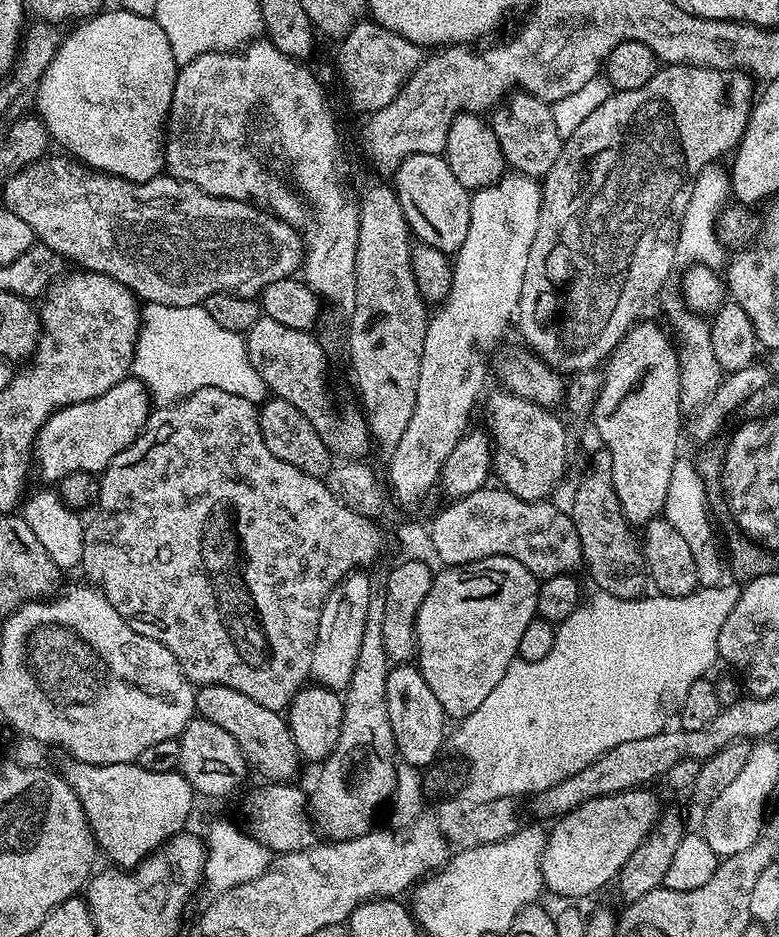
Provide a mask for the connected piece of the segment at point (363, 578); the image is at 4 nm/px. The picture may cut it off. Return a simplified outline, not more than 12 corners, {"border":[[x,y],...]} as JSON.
{"border":[[342,577],[322,606],[311,679],[347,689],[374,588]]}

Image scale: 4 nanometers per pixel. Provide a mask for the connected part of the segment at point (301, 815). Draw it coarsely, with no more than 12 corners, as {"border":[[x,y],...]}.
{"border":[[268,782],[246,802],[246,832],[271,853],[315,845],[308,796]]}

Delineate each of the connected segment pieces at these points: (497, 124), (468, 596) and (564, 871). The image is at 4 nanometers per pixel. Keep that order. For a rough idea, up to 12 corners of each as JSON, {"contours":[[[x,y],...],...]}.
{"contours":[[[513,91],[490,123],[509,169],[542,178],[565,137],[549,101]],[[453,564],[418,606],[416,658],[445,717],[502,682],[540,580]],[[647,787],[582,802],[547,829],[545,889],[592,896],[662,811]]]}

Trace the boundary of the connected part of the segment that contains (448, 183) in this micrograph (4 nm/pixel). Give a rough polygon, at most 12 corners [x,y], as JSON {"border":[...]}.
{"border":[[414,154],[394,173],[419,243],[454,254],[472,192],[443,155]]}

